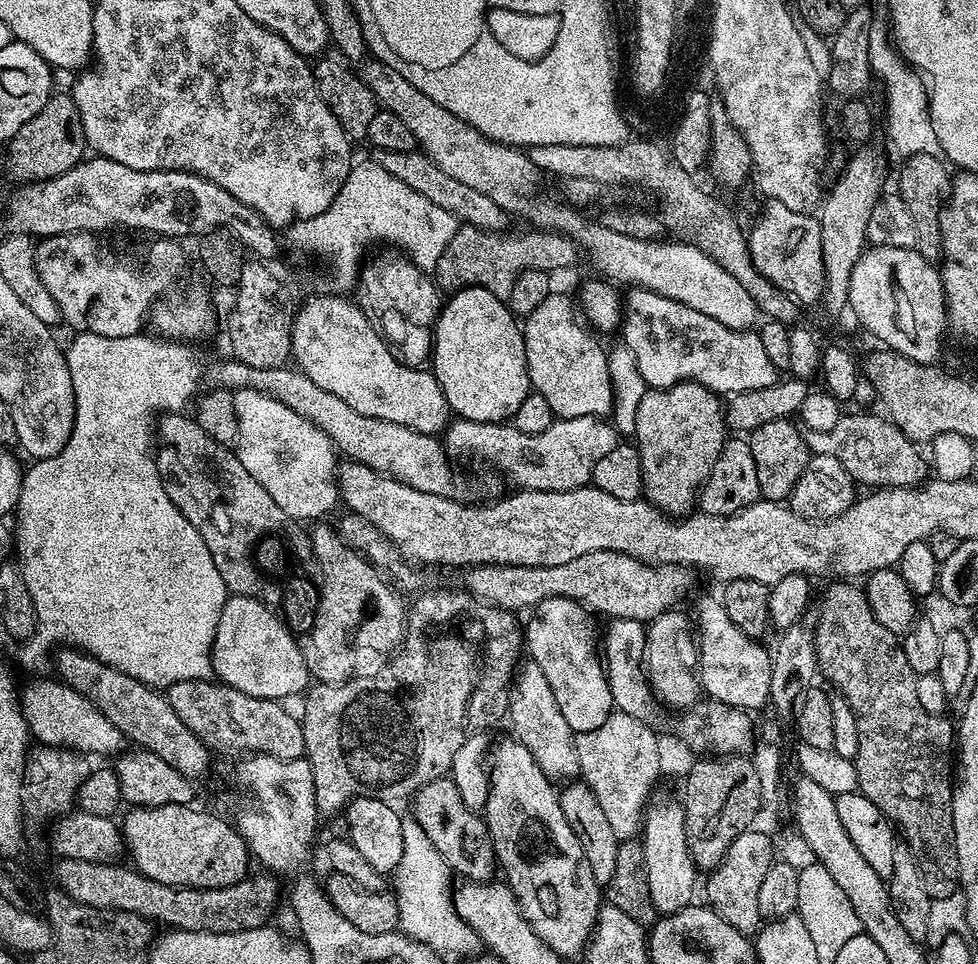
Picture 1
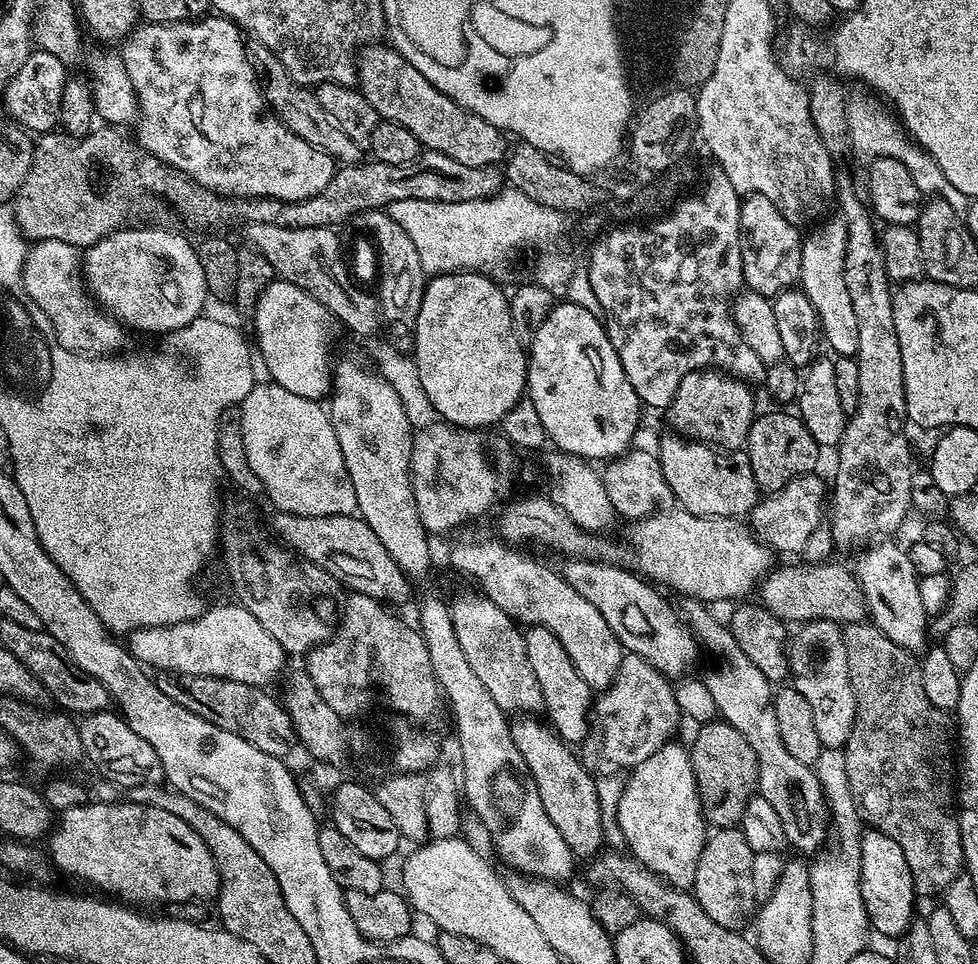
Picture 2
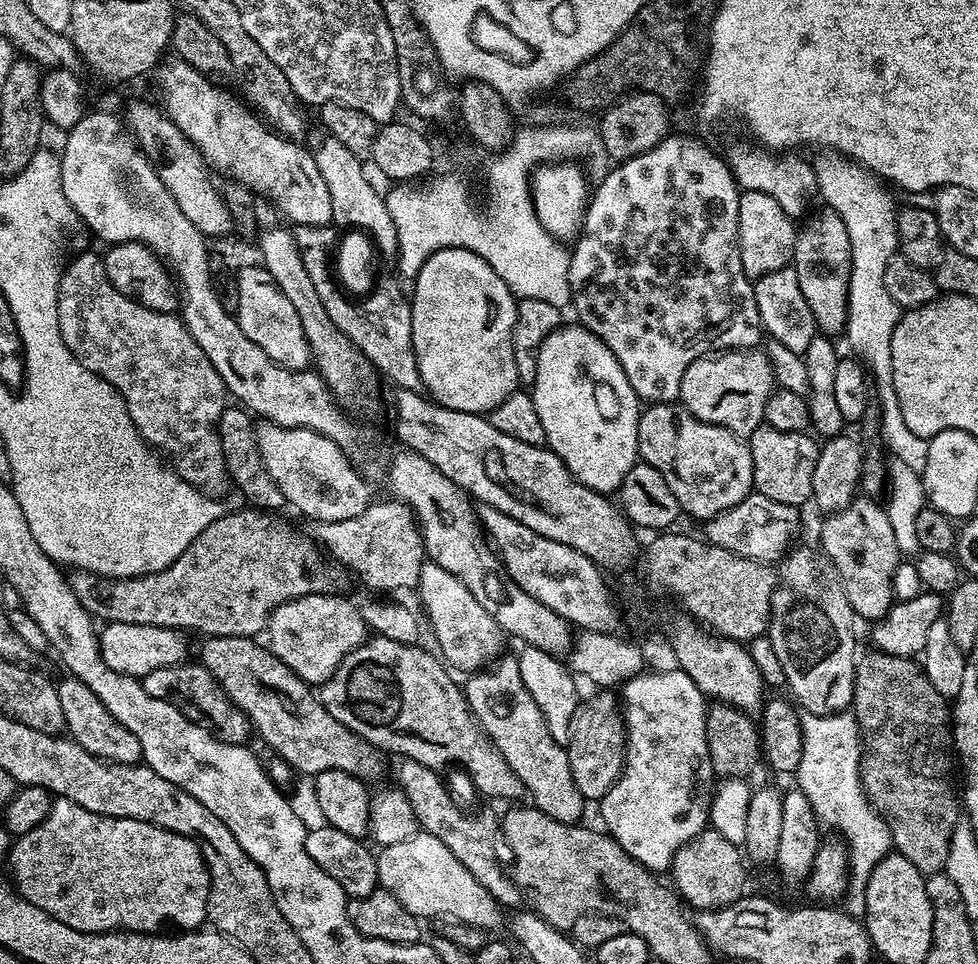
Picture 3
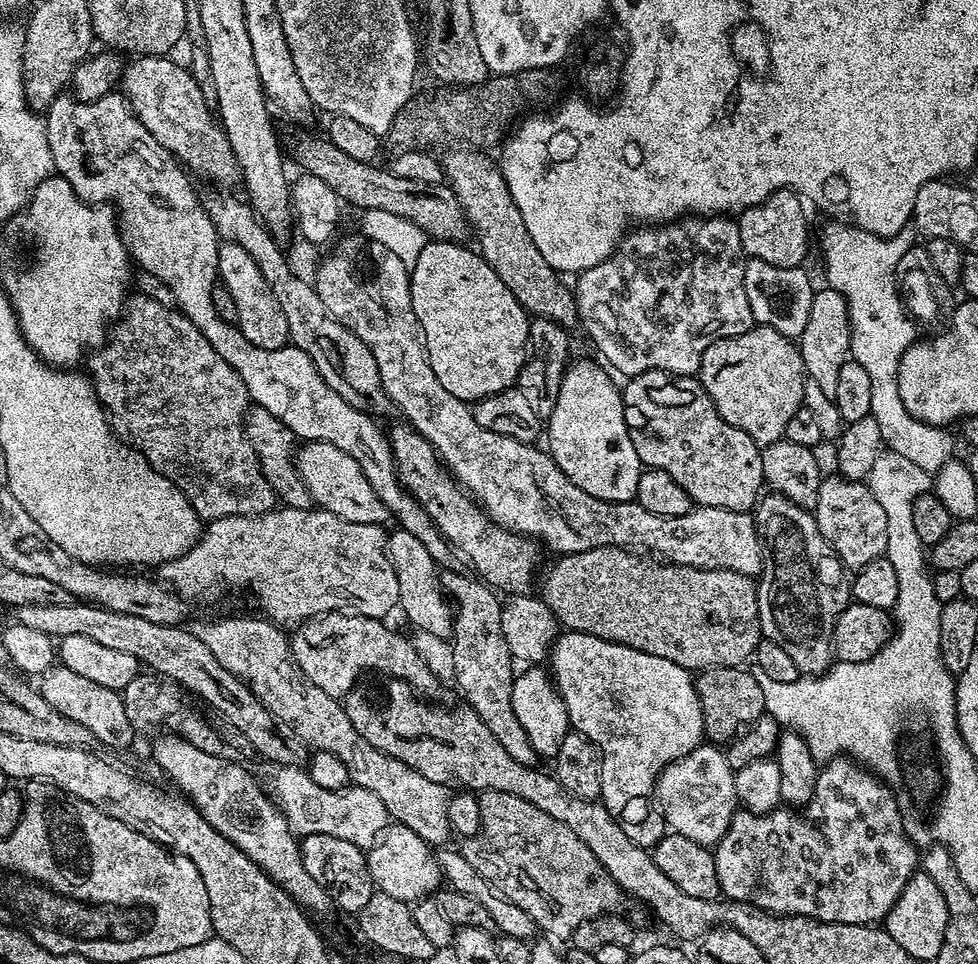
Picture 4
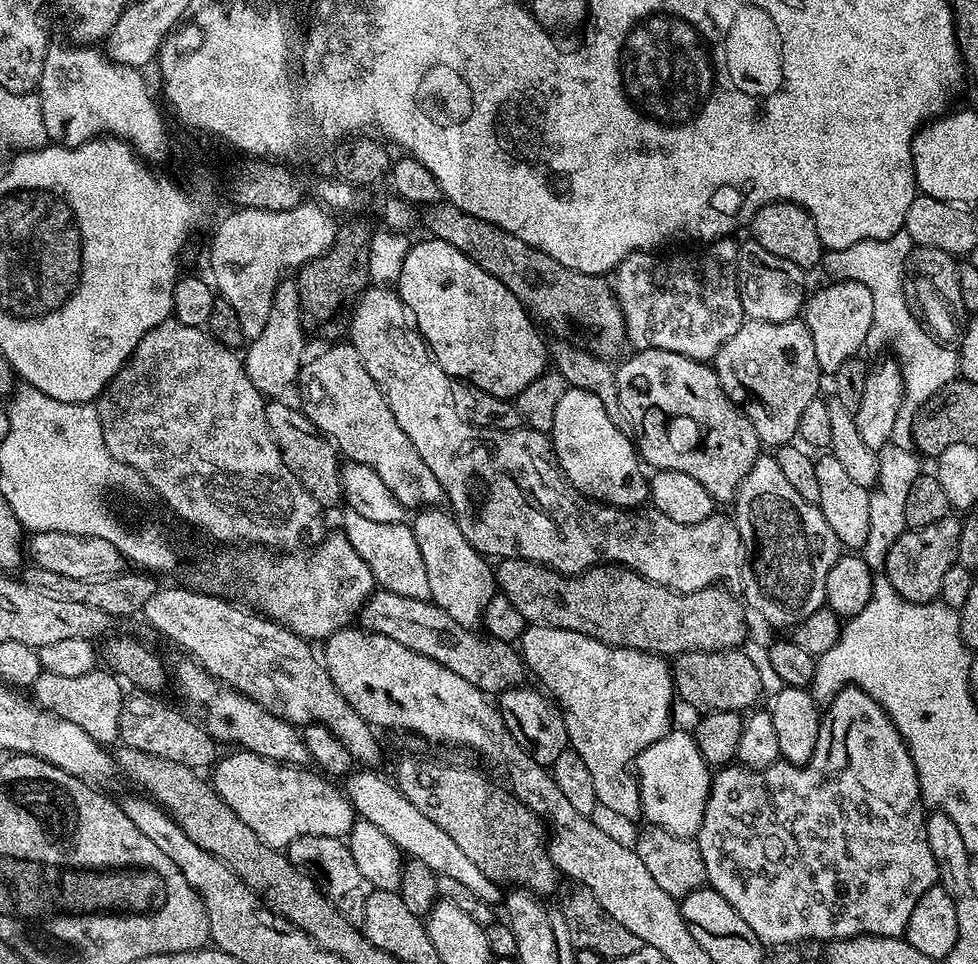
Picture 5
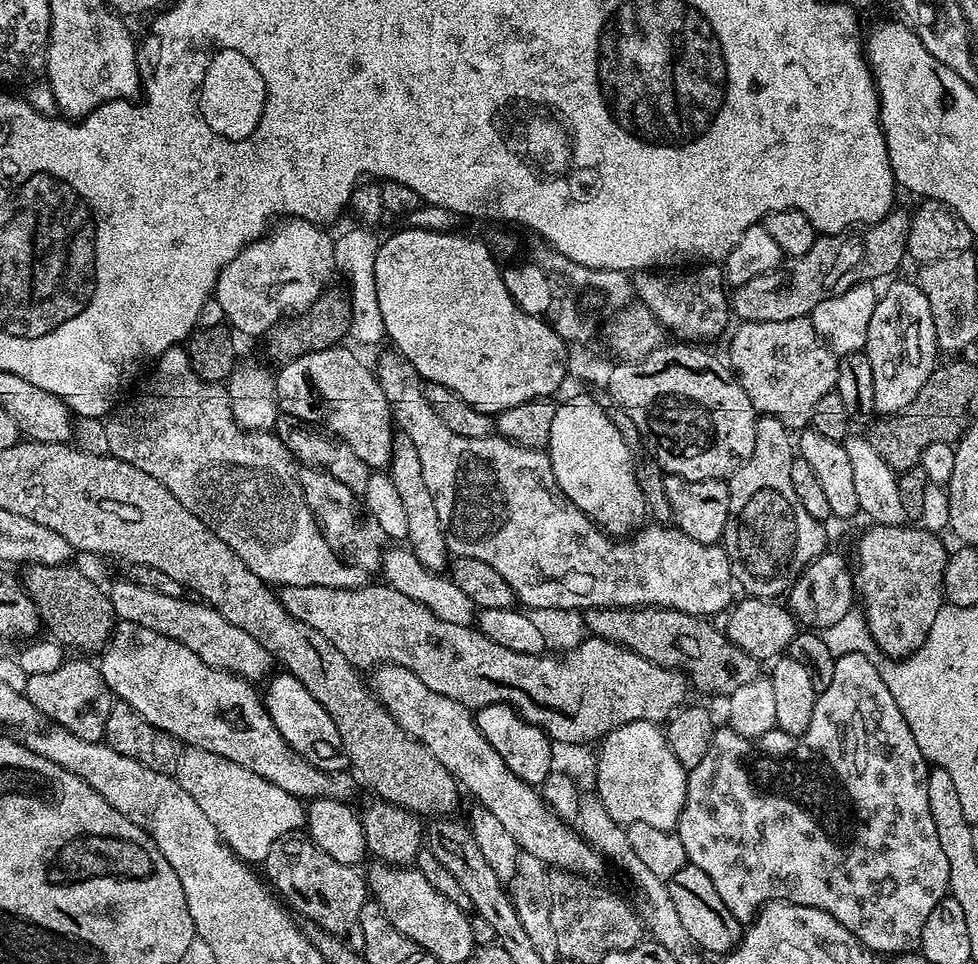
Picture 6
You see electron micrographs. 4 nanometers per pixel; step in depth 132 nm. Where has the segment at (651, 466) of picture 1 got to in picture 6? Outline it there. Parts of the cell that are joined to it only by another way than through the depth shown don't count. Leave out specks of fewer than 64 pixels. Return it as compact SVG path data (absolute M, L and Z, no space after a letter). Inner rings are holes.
M790 318L786 322L746 320L735 326L726 360L757 413L778 418L789 430L807 429L818 398L835 389L836 353L828 349L808 318Z

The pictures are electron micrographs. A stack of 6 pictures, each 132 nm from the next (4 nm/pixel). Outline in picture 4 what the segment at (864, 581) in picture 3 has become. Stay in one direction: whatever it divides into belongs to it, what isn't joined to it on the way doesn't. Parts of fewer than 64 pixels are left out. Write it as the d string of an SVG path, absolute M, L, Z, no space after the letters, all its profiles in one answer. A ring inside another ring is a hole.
M839 474L825 475L820 481L818 502L814 509L816 525L826 542L836 552L845 569L859 570L881 559L888 551L886 542L886 513L867 483L846 480Z

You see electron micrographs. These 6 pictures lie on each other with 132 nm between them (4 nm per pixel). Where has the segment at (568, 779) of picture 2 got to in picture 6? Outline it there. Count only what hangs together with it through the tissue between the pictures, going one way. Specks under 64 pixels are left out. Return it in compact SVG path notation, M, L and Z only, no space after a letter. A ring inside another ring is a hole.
M397 431L392 438L392 460L386 469L394 482L394 487L402 497L406 506L408 520L408 539L412 553L432 572L443 573L450 564L450 553L446 546L446 538L442 526L438 522L438 506L434 506L434 494L430 494L426 486L426 478L422 478L422 461L418 458L418 450L414 450L414 442L405 432Z

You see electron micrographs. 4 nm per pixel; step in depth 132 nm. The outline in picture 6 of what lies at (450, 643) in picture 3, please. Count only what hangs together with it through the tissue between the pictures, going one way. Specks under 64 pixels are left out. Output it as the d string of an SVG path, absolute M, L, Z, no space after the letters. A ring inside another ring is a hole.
M304 466L299 469L298 479L302 494L316 519L316 525L328 545L351 563L364 568L370 574L375 573L375 568L377 571L382 564L382 549L386 544L384 531L372 523L371 519L356 520L356 508L352 505L354 497L346 486L342 486L342 482L338 482L338 478L326 474L321 468Z

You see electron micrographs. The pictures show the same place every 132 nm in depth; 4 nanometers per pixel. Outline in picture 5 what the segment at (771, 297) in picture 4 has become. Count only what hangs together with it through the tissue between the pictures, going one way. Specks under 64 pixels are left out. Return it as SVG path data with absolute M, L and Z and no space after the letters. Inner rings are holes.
M751 238L745 239L745 244L741 243L736 250L736 285L738 286L738 294L742 302L742 310L745 317L749 320L761 320L762 322L790 322L797 319L801 315L806 299L806 291L804 292L804 276L806 276L805 269L794 266L794 262L790 262L787 258L778 258L778 254L770 254L770 250L765 250L764 247L758 246L758 242Z

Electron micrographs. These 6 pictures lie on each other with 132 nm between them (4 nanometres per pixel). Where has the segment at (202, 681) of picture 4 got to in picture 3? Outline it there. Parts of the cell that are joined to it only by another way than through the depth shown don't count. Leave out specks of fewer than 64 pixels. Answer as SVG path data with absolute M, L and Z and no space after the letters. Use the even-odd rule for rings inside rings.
M210 636L203 643L199 663L210 670L224 693L248 715L255 735L282 754L301 777L315 778L322 770L346 770L346 774L373 782L383 774L381 753L334 719L313 685L298 678L271 648L251 636Z

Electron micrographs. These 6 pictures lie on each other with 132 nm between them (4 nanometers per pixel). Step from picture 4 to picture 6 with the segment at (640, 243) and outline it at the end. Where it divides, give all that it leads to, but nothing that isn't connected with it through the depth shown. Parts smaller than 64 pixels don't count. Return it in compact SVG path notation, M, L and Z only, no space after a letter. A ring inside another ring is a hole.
M704 262L692 267L696 268L690 269L689 272L680 272L684 270L637 271L631 277L632 290L635 299L646 305L650 314L654 314L654 318L658 318L658 322L665 330L671 335L672 332L676 335L673 337L684 342L708 342L704 340L712 340L715 336L722 335L724 327L727 326L728 320L730 321L730 292L726 287L724 269L719 263Z

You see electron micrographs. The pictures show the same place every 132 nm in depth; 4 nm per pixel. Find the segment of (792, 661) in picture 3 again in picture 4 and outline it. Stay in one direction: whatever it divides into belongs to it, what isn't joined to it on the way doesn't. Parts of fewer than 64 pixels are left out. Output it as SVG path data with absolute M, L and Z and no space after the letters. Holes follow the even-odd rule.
M775 494L761 495L755 509L756 533L760 539L760 551L764 553L762 570L756 580L756 605L760 615L760 630L765 640L778 642L794 661L802 674L827 672L834 663L832 635L838 622L838 614L846 610L852 600L849 573L836 552L822 538L815 515L809 509L790 502L790 498Z

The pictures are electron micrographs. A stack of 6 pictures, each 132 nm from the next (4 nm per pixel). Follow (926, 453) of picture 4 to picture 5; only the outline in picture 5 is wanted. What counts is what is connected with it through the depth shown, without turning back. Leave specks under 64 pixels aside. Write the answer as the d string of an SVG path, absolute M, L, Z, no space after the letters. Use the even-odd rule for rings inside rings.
M897 234L891 240L860 240L846 250L825 251L822 257L822 268L832 275L829 277L836 280L862 282L862 286L870 290L874 301L874 322L870 326L867 347L884 348L889 344L896 354L895 359L903 373L904 401L900 413L897 414L897 421L894 422L891 441L903 448L913 447L912 421L921 406L931 396L938 394L938 390L942 390L952 380L957 379L960 370L957 349L937 340L931 332L927 331L910 303L910 296L906 291L906 265L909 251L905 237Z

